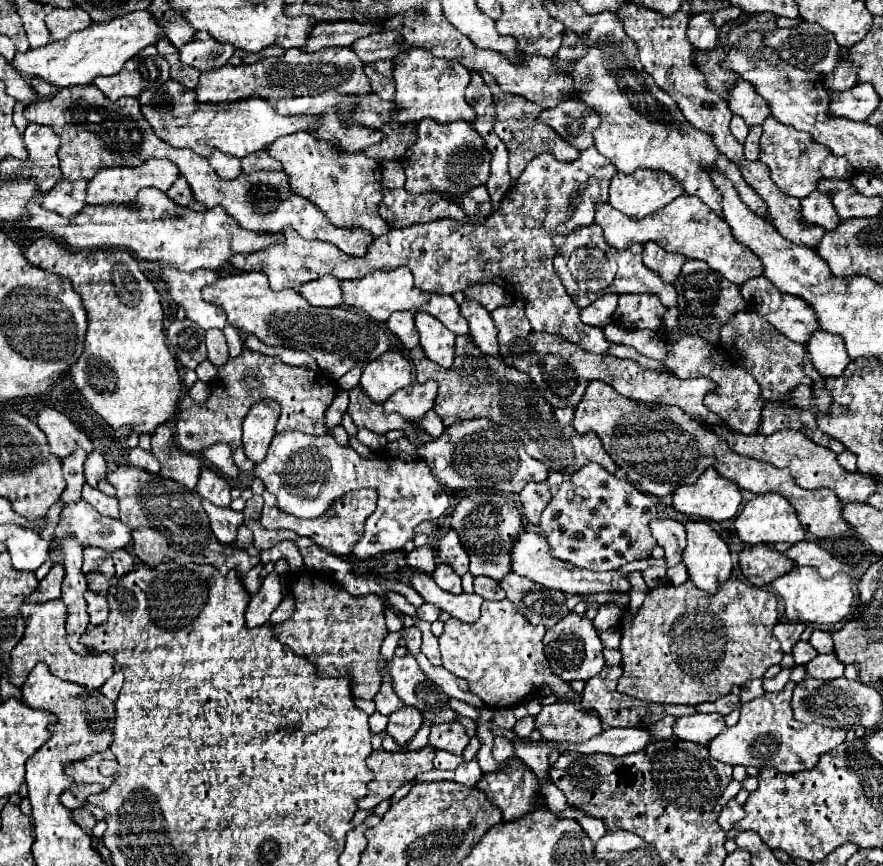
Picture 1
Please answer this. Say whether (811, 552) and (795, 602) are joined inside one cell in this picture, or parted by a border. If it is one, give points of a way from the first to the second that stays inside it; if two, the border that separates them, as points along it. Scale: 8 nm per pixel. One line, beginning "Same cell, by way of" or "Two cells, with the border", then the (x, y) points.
Two cells, with the border (795, 565), (815, 567), (824, 579), (831, 579), (838, 573), (847, 573), (854, 579)

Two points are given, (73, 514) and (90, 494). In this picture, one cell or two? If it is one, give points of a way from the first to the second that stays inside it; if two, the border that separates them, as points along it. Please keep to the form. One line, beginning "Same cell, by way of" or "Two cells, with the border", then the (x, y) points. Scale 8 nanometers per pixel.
Two cells, with the border (82, 499), (85, 499), (88, 503), (90, 503), (90, 505), (94, 507), (96, 511), (98, 511), (98, 513), (110, 516), (111, 518), (119, 518)

